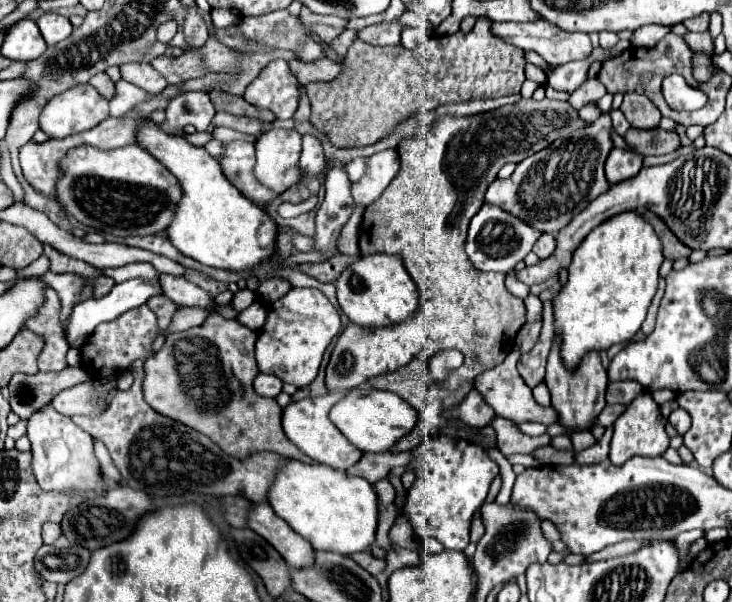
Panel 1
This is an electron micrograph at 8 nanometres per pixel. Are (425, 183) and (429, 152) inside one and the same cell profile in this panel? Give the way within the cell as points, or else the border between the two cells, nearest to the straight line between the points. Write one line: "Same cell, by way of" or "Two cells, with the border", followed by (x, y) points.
Same cell, by way of (436, 168)

